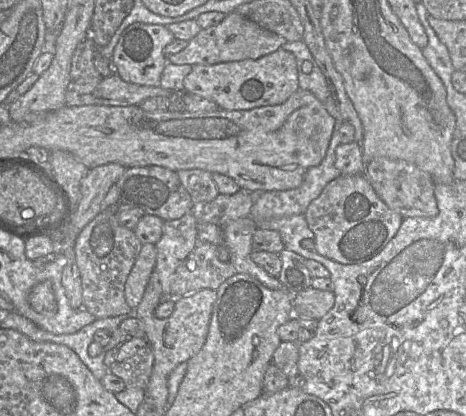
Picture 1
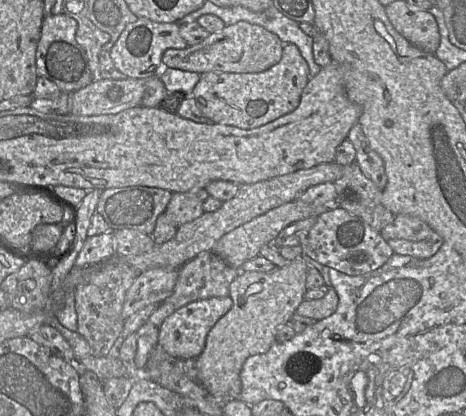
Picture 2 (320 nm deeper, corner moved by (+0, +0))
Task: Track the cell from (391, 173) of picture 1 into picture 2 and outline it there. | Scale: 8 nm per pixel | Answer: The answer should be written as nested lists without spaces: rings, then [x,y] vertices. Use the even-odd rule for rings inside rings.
[[[406,214],[395,215],[393,221],[381,229],[380,233],[383,239],[386,240],[392,248],[393,253],[419,259],[432,257],[443,243],[442,237],[427,223],[417,217]]]

